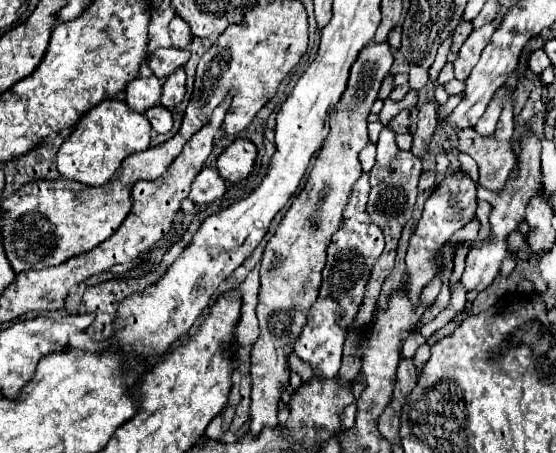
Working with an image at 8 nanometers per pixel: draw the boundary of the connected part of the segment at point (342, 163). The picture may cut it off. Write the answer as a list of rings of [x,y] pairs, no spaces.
[[[387,42],[367,44],[351,70],[347,90],[343,92],[337,108],[329,116],[331,132],[317,154],[315,166],[305,182],[301,194],[291,204],[281,220],[275,236],[267,242],[261,260],[261,290],[257,304],[259,338],[251,350],[251,434],[257,436],[263,426],[277,426],[277,404],[281,386],[289,384],[289,354],[297,340],[301,326],[305,326],[307,312],[317,300],[321,286],[321,270],[325,266],[327,246],[331,236],[343,222],[343,210],[349,204],[353,184],[361,178],[359,152],[367,146],[367,116],[377,98],[381,80],[389,74],[393,54]]]

